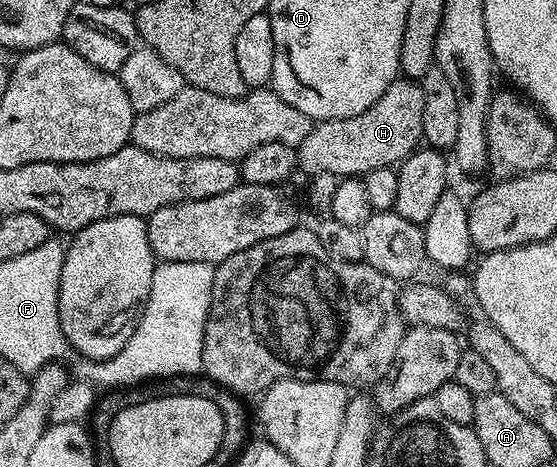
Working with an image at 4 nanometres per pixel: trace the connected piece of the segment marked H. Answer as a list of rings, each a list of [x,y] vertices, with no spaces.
[[[417,79],[393,80],[364,114],[352,118],[320,120],[298,144],[298,167],[307,177],[330,174],[337,178],[361,178],[377,168],[388,168],[406,159],[423,143],[424,90]]]

